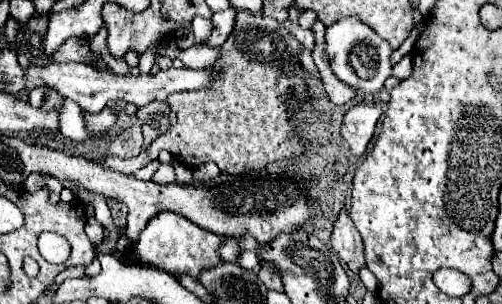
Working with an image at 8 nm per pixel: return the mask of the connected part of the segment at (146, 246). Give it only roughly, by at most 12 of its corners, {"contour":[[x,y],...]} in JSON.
{"contour":[[162,212],[124,264],[198,280],[222,264],[224,238]]}

